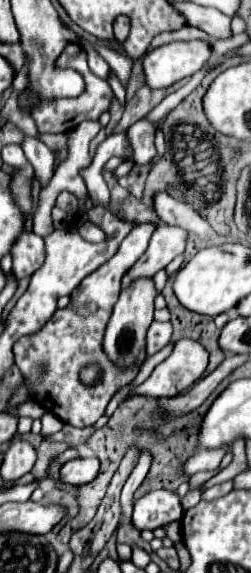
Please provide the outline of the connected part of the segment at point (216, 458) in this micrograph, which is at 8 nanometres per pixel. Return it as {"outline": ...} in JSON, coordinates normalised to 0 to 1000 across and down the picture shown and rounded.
{"outline":[[[821,782],[821,785],[797,785],[781,796],[765,796],[749,806],[741,806],[741,824],[749,824],[749,831],[765,831],[765,827],[781,827],[781,824],[797,824],[797,820],[853,820],[853,817],[869,817],[876,813],[876,806],[884,806],[884,799],[892,799],[892,792],[908,789],[908,782],[861,782],[861,785],[837,785],[837,782]]]}

